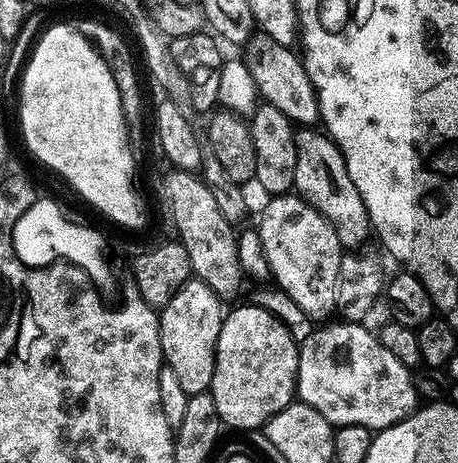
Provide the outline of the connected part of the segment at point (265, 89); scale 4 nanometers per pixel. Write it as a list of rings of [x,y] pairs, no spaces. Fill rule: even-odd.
[[[255,33],[247,40],[242,51],[243,64],[249,69],[249,77],[253,77],[253,85],[257,85],[262,102],[281,109],[281,113],[285,113],[292,124],[315,125],[320,122],[319,102],[309,81],[309,73],[303,67],[302,58],[292,48],[273,41],[273,37]]]

